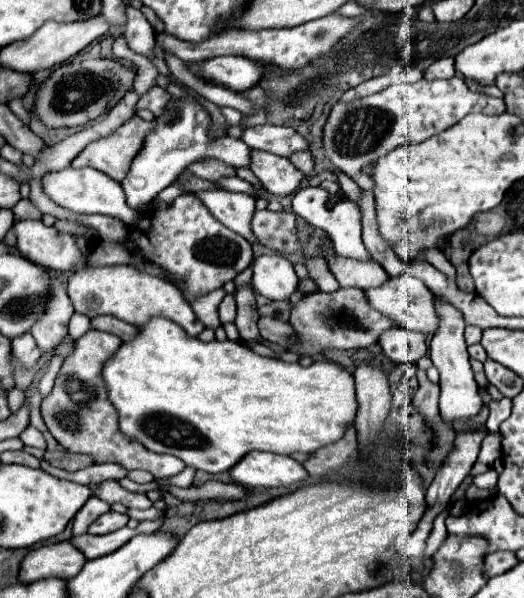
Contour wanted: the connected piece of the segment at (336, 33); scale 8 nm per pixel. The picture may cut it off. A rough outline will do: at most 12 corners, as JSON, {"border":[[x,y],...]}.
{"border":[[325,16],[293,28],[237,30],[201,44],[157,34],[185,64],[225,54],[279,68],[323,56],[359,24]]}

